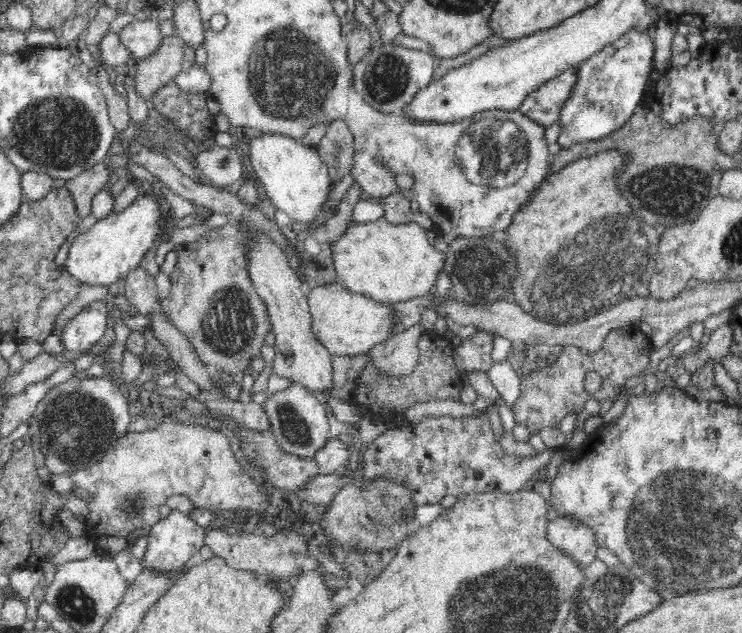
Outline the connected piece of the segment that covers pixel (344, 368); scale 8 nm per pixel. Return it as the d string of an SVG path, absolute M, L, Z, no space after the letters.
M368 353L333 356L331 366L333 385L329 394L344 401L349 400L354 388L355 378L368 362Z

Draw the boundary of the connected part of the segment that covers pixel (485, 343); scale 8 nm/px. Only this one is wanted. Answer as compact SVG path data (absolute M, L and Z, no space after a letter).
M479 330L465 340L462 348L455 349L452 360L456 361L456 367L458 367L460 374L463 375L470 371L490 370L490 367L494 362L492 360L492 356L490 355L492 348L494 348L494 343L492 343L492 340L494 340L493 333L487 330Z

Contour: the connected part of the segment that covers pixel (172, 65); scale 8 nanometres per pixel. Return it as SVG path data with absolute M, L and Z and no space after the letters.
M178 37L166 38L149 57L134 62L137 92L145 100L150 101L160 88L171 84L174 76L180 74L184 62L183 47Z

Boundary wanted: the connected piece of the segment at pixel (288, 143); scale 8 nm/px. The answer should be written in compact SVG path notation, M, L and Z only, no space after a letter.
M262 134L248 140L248 152L254 174L275 208L286 212L294 221L313 227L333 188L328 178L328 167L318 151L302 146L301 140L294 140L290 135Z

